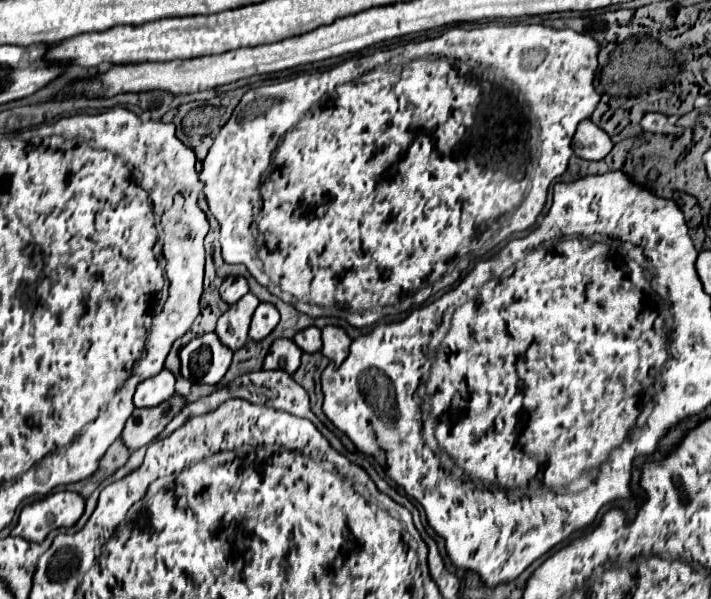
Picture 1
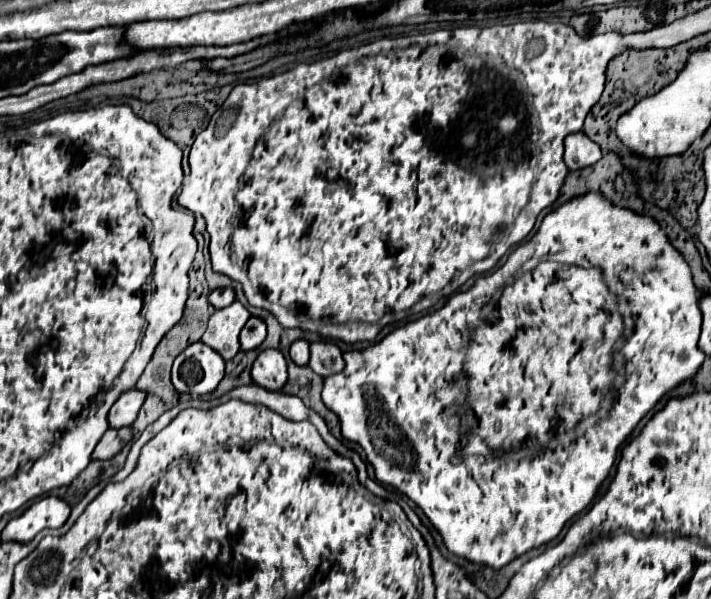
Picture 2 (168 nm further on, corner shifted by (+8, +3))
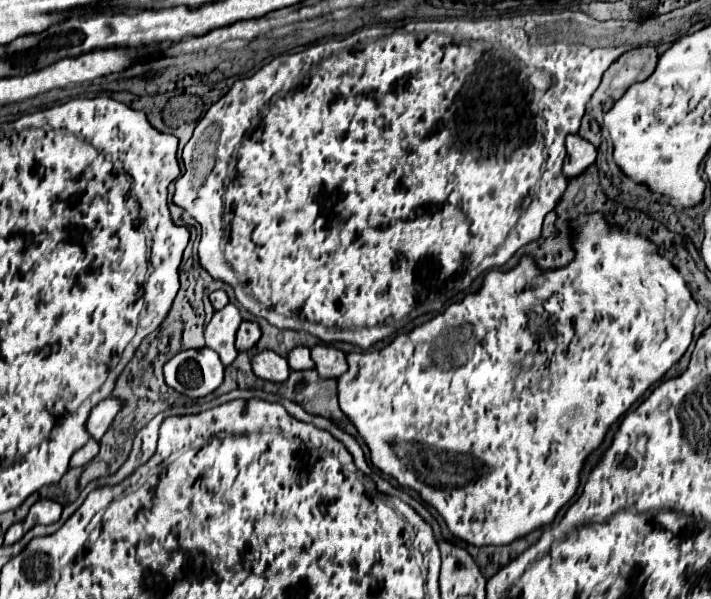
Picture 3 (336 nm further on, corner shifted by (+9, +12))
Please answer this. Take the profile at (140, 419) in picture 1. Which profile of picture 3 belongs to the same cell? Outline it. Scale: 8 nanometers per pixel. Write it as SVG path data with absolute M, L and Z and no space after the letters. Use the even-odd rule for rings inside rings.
M88 440L88 442L86 442L86 444L72 456L72 460L70 460L70 468L86 466L86 464L98 454L98 450L100 450L98 442L96 442L96 440Z

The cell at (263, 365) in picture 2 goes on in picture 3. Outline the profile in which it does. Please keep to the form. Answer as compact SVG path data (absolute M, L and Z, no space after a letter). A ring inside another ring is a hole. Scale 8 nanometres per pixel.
M260 352L252 358L252 370L258 378L270 382L284 382L290 374L286 358L278 356L276 352Z

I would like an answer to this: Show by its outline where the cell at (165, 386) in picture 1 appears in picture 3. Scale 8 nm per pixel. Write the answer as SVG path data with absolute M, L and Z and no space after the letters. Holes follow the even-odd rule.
M106 398L98 406L94 406L86 420L86 430L90 438L100 440L108 430L108 426L112 424L112 420L116 418L116 412L120 412L120 400L116 398Z

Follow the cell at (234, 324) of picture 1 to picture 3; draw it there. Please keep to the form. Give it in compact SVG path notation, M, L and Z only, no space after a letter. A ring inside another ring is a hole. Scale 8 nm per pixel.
M228 304L220 312L216 312L210 324L206 326L206 332L204 332L206 346L220 356L224 366L230 366L238 356L234 348L234 338L236 338L236 330L240 322L242 322L240 310L234 304Z

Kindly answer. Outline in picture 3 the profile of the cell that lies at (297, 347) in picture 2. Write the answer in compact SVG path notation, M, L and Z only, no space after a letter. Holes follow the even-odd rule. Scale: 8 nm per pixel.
M300 346L300 348L294 348L290 354L288 354L288 366L292 370L310 370L314 368L314 362L310 358L310 350Z

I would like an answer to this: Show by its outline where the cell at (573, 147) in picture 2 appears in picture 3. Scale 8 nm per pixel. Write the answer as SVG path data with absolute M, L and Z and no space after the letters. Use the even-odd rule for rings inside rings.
M570 134L566 138L566 160L564 160L564 174L566 178L576 178L596 160L596 148L580 138L578 134Z

